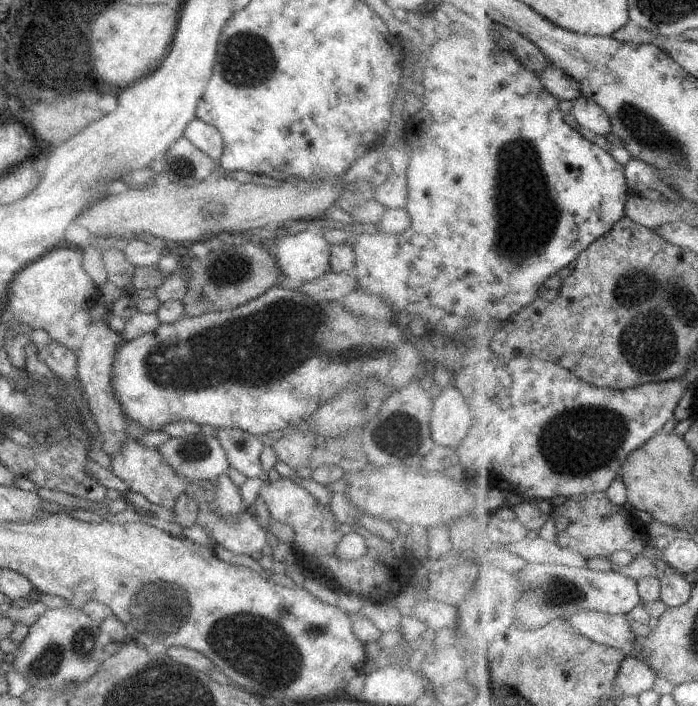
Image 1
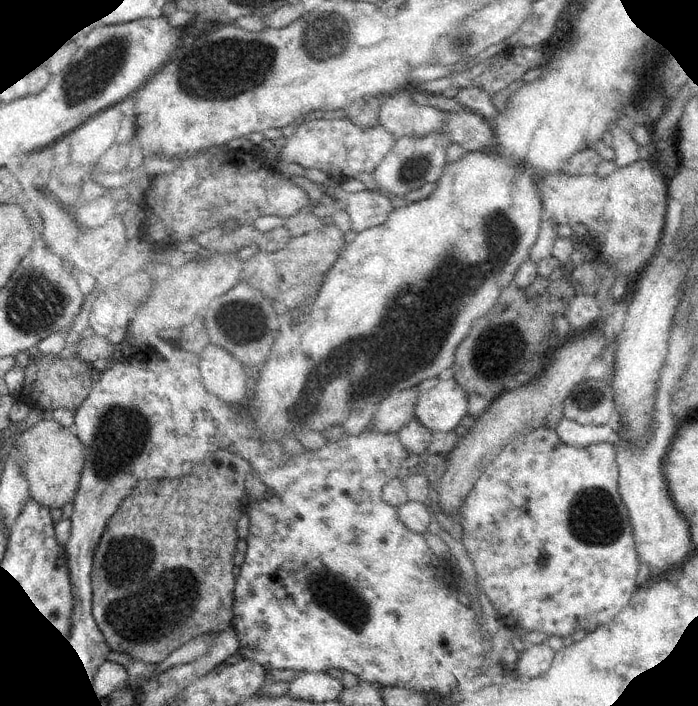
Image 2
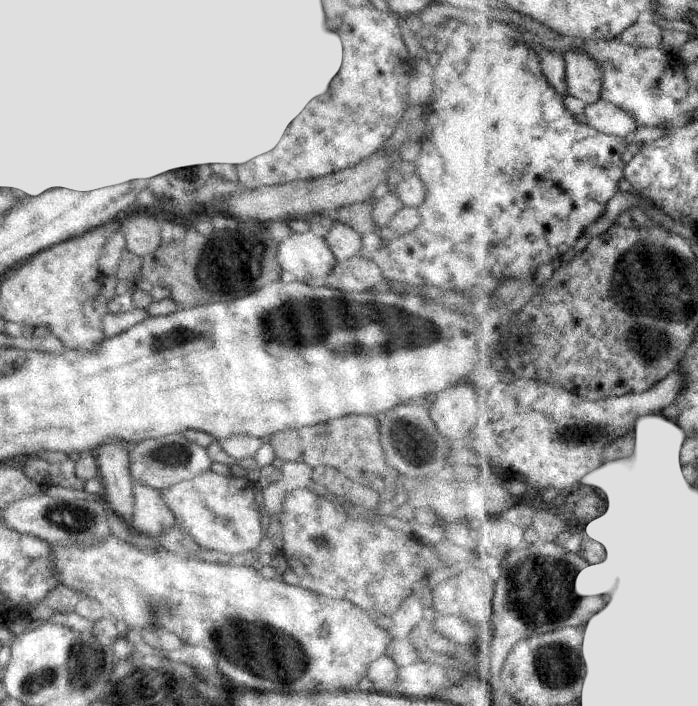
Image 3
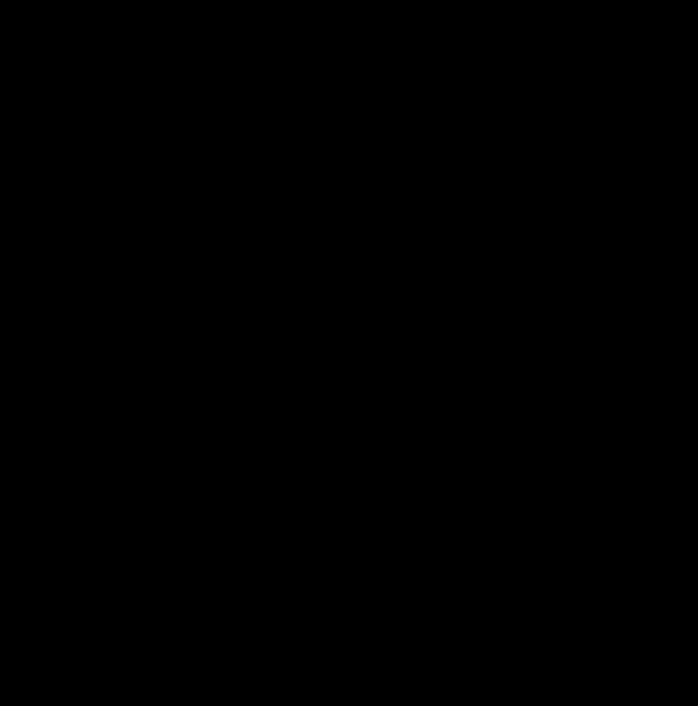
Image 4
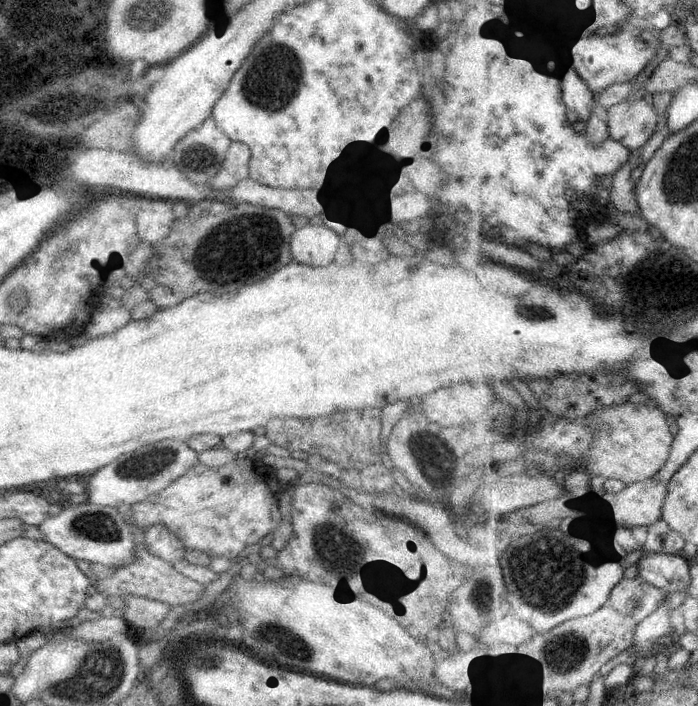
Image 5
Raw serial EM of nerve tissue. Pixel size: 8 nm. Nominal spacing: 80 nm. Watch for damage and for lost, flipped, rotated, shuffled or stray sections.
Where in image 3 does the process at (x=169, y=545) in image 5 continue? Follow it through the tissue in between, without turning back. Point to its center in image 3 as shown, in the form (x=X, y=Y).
(x=150, y=518)

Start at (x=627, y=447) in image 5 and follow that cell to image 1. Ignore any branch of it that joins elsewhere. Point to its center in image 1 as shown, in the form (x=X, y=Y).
(x=659, y=477)

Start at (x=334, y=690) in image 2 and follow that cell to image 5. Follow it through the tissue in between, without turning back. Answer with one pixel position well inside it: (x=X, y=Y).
(x=633, y=124)

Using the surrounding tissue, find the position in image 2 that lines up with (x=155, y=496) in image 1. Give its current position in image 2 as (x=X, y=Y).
(x=404, y=120)

